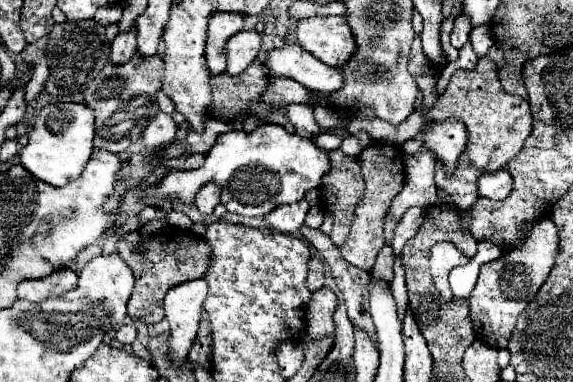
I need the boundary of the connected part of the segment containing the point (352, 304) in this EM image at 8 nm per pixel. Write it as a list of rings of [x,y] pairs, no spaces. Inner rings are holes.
[[[304,225],[300,229],[300,233],[304,235],[304,239],[308,243],[312,243],[320,251],[320,257],[330,267],[330,275],[336,279],[336,285],[342,291],[352,325],[364,329],[372,337],[372,341],[376,343],[374,323],[372,323],[372,317],[368,311],[368,297],[370,297],[368,277],[370,275],[358,267],[348,265],[346,259],[340,255],[340,249],[334,247],[330,237],[324,235],[320,229],[312,229],[312,227]]]

